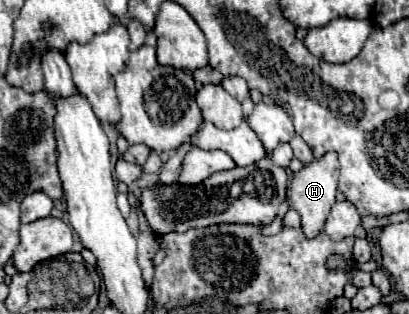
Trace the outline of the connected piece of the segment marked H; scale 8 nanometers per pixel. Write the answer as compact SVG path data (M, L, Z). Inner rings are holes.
M325 152L321 160L313 160L305 164L291 180L291 206L301 214L303 222L303 232L307 238L313 238L323 230L323 224L329 216L331 206L335 204L335 194L337 194L337 180L339 180L339 168L337 168L337 154L335 152Z

